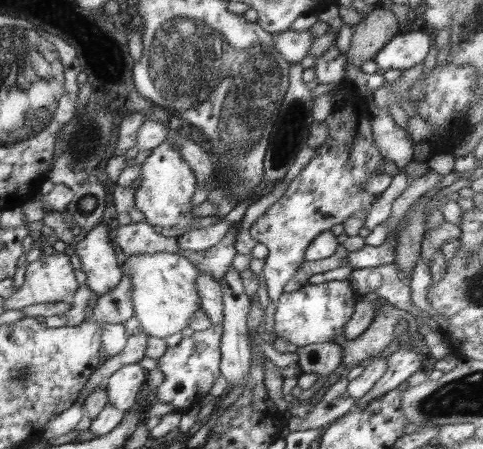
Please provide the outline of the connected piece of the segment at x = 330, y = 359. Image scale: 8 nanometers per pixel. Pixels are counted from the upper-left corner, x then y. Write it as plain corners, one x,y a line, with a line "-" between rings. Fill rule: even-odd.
336,342
308,344
297,347
297,366
310,377
317,377
320,381
331,375
342,362
343,349

